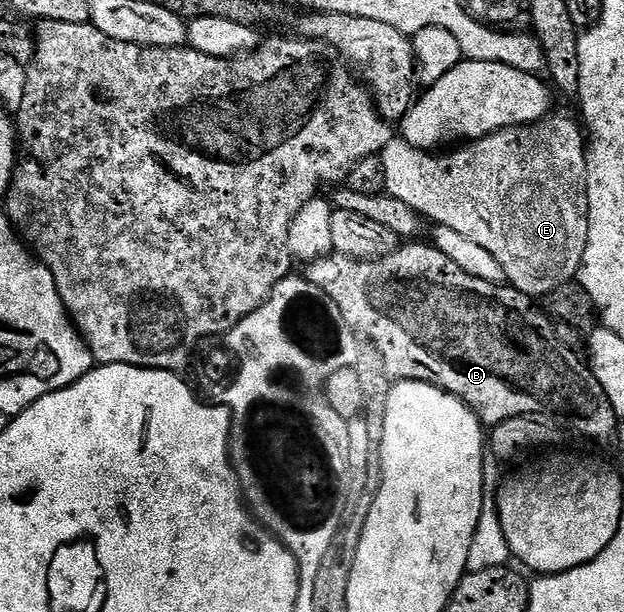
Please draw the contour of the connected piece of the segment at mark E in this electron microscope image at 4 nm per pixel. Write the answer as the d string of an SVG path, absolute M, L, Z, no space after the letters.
M552 113L539 123L529 123L526 127L506 127L493 132L492 135L464 142L446 153L423 151L420 147L409 145L401 137L392 138L390 145L381 153L385 165L386 194L397 197L397 201L405 201L405 205L418 211L420 216L426 217L428 220L430 220L429 218L433 219L434 224L449 229L457 229L457 233L469 237L469 241L477 241L477 245L481 245L483 249L489 249L489 253L493 253L500 265L503 266L506 278L516 291L521 291L532 297L538 297L538 295L546 297L564 287L565 284L572 282L582 272L583 260L587 258L587 243L590 241L590 217L587 203L589 147L585 142L584 128L580 124L579 127L573 120L566 119L565 116L558 115L558 113Z

